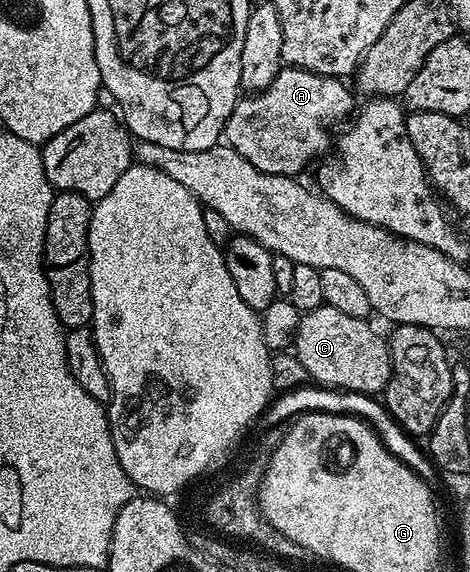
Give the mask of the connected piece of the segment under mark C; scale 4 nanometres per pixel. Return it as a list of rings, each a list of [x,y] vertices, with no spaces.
[[[321,306],[312,311],[300,314],[299,324],[295,327],[293,348],[303,371],[308,375],[308,380],[322,385],[327,389],[341,391],[355,391],[358,395],[378,396],[387,390],[387,383],[391,380],[391,349],[386,338],[383,339],[370,327],[367,319],[348,317],[341,313],[341,309]]]

